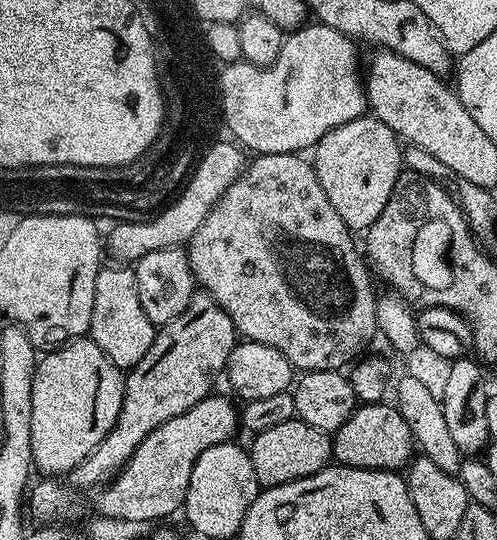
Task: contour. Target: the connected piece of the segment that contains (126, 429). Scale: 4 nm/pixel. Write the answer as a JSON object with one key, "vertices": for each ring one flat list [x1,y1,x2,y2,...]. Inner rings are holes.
{"vertices":[[194,292,193,300,179,316,157,329,151,351,139,359,134,369,124,374,123,403,115,427,107,431,91,455,70,471,68,484,74,490,108,486,155,427,167,423,167,419,175,419,175,415,183,415,183,411,191,411,195,403,214,392,213,384,224,374,227,359,238,340,239,334,231,323,231,315,215,303,210,293]]}

